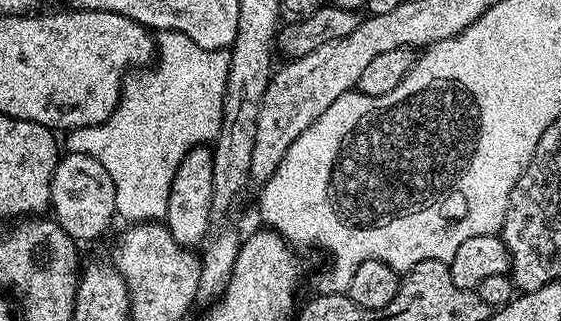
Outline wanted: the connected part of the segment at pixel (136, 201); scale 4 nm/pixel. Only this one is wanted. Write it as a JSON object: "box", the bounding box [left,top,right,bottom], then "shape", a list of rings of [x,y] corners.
{"box":[67,31,232,224],"shape":[[[177,31],[159,32],[158,38],[154,43],[154,51],[158,58],[155,60],[153,69],[136,69],[125,78],[123,87],[120,88],[120,104],[114,109],[114,113],[110,113],[110,117],[105,123],[99,123],[93,127],[74,127],[67,132],[68,148],[67,150],[74,155],[85,155],[86,157],[94,157],[94,161],[98,161],[98,165],[102,165],[102,169],[106,169],[106,173],[110,173],[110,181],[114,181],[114,201],[116,202],[116,214],[122,220],[128,219],[129,224],[134,223],[150,223],[160,221],[165,218],[167,213],[167,202],[170,199],[171,183],[174,181],[175,171],[179,168],[179,163],[183,161],[192,148],[201,145],[211,144],[220,136],[220,127],[224,123],[224,94],[228,88],[228,66],[232,60],[231,54],[227,50],[223,51],[207,51],[198,45],[194,45],[194,41],[190,41],[190,37],[186,37]]]}

